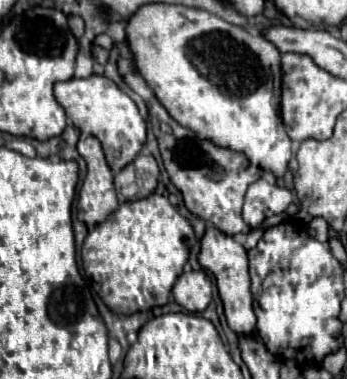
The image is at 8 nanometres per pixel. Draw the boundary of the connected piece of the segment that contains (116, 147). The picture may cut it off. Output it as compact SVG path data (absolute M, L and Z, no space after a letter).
M91 75L87 79L69 79L57 83L55 97L81 133L99 139L105 151L105 159L113 173L119 173L127 163L131 163L137 157L145 143L145 119L141 117L135 101L127 93L123 93L109 77Z

